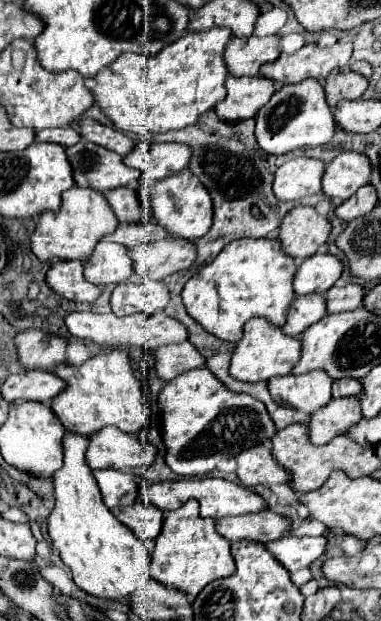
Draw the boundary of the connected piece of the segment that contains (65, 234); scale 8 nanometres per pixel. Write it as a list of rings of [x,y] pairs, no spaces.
[[[71,187],[69,191],[63,193],[61,207],[59,211],[45,211],[39,217],[37,229],[31,233],[31,251],[39,261],[85,261],[97,241],[103,235],[109,235],[117,227],[117,217],[113,215],[111,207],[107,205],[103,193],[91,191],[91,189],[81,189],[81,187]]]

